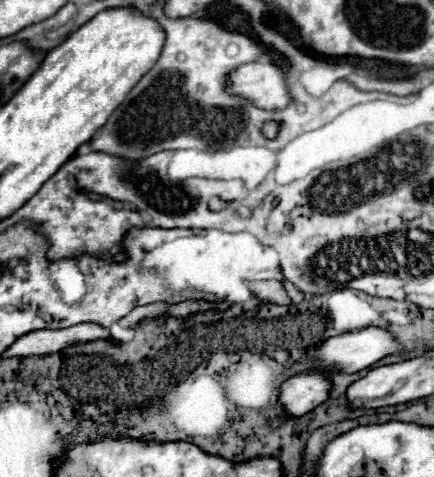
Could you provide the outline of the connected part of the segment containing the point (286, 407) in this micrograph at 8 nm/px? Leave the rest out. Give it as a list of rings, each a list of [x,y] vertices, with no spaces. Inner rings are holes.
[[[310,371],[290,377],[282,383],[278,403],[288,417],[304,417],[308,411],[328,399],[330,379],[322,371]]]

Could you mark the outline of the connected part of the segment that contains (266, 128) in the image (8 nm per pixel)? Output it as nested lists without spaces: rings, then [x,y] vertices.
[[[270,119],[270,121],[266,121],[264,125],[262,125],[262,135],[266,137],[266,139],[276,139],[276,135],[278,135],[278,131],[280,131],[280,127],[282,127],[282,123],[280,121],[276,121],[276,119]]]

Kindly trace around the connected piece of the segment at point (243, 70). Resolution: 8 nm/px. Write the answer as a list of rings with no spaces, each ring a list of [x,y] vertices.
[[[264,54],[228,73],[226,93],[242,97],[260,109],[284,109],[290,103],[290,97],[282,75],[282,69],[278,69],[271,57]]]

